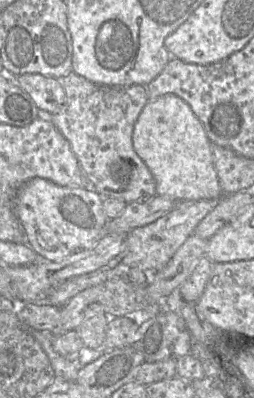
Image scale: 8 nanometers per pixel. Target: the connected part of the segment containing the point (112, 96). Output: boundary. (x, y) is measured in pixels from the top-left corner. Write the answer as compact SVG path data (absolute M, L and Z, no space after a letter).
M73 71L62 78L56 78L56 79L60 80L65 90L65 102L59 112L52 115L42 115L42 116L47 117L70 143L72 151L74 152L79 162L81 170L84 173L88 183L90 184L91 189L88 189L88 190L94 190L98 192L102 197L114 197L114 198L122 199L127 204L138 201L138 200L145 200L146 198L152 198L153 196L155 196L157 194L155 178L153 174L151 173L150 169L145 164L145 162L139 157L139 155L134 150L133 141L132 141L135 123L141 111L143 110L143 108L149 101L146 85L138 85L138 84L129 85L129 86L101 85L101 84L97 84L97 83L89 81L86 78L79 76Z

